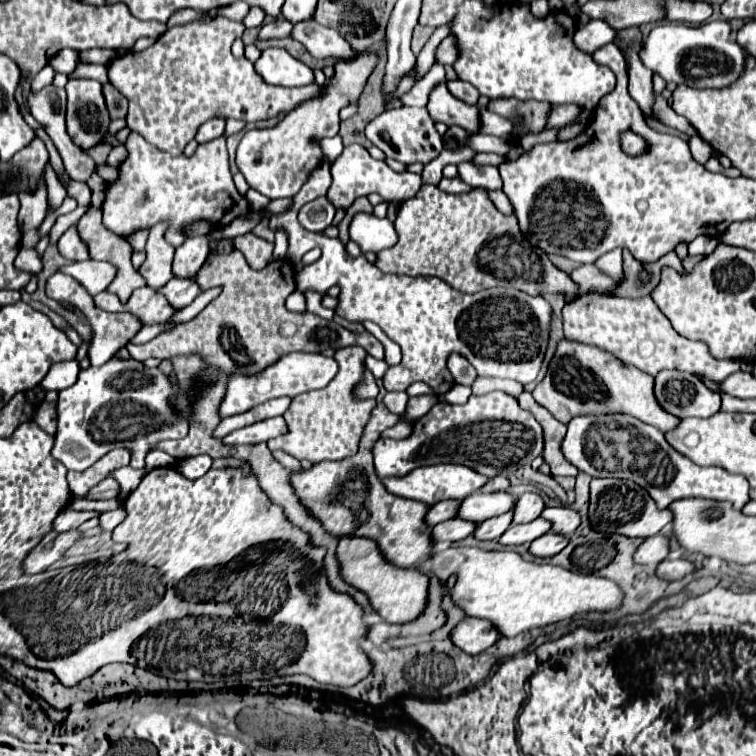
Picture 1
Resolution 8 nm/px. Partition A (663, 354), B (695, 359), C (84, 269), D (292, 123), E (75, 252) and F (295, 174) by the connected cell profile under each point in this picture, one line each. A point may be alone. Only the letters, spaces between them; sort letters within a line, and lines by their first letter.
A B
C
D F
E

